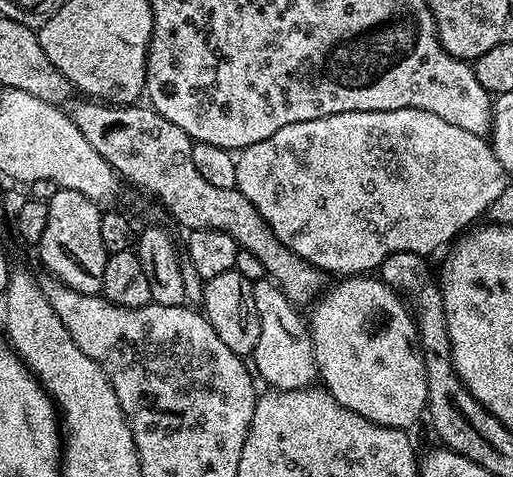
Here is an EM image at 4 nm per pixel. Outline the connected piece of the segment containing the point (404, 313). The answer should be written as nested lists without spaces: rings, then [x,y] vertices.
[[[370,273],[348,275],[337,280],[335,287],[327,286],[315,298],[308,311],[308,326],[314,356],[318,366],[318,379],[344,409],[360,413],[381,427],[410,429],[418,418],[423,418],[428,401],[428,377],[424,369],[422,346],[418,343],[418,325],[408,310],[405,298],[389,287],[380,277]]]

